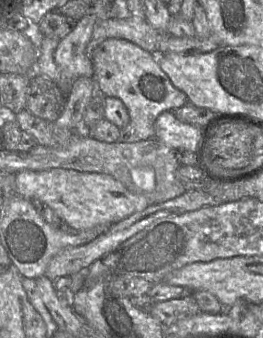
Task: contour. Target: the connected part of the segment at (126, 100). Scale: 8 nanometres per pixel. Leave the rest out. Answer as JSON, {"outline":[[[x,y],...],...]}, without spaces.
{"outline":[[[108,38],[101,42],[92,52],[92,64],[97,91],[102,96],[120,99],[129,113],[129,123],[120,129],[117,142],[132,143],[155,138],[157,117],[189,103],[187,95],[177,89],[161,69],[157,56],[127,40]]]}

